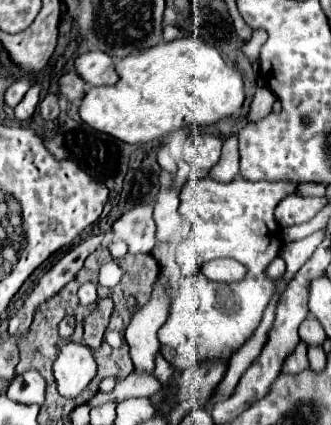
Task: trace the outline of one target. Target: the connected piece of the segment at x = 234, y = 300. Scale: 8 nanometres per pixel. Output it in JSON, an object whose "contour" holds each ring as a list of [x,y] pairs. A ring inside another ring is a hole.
{"contour":[[[204,177],[204,179],[190,179],[184,185],[184,189],[180,191],[180,213],[192,223],[192,231],[188,239],[182,241],[176,249],[176,261],[182,263],[182,279],[180,279],[178,293],[174,295],[174,301],[170,305],[168,319],[158,331],[160,351],[174,369],[188,369],[188,365],[200,363],[204,359],[228,361],[232,353],[240,349],[254,335],[254,329],[260,325],[266,305],[276,293],[276,281],[266,275],[266,269],[272,263],[272,259],[280,255],[282,245],[284,245],[282,231],[278,229],[276,219],[274,219],[274,207],[288,193],[294,193],[294,191],[296,191],[296,185],[286,183],[286,181],[278,181],[278,183],[246,181],[242,177],[236,177],[230,183],[216,183],[214,179]],[[186,249],[196,249],[196,263],[198,263],[198,271],[188,277],[186,277]],[[218,257],[230,257],[242,263],[246,267],[244,279],[234,281],[234,283],[218,283],[218,281],[206,279],[200,267],[206,261],[218,259]]]}

